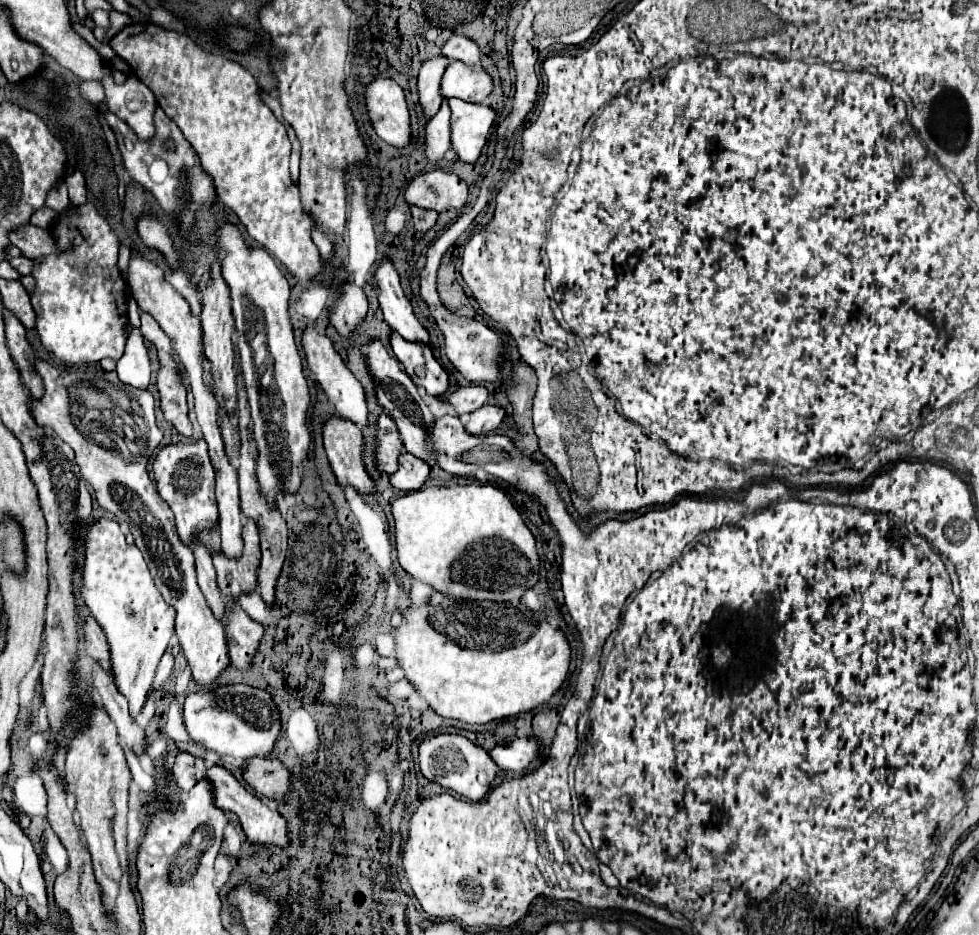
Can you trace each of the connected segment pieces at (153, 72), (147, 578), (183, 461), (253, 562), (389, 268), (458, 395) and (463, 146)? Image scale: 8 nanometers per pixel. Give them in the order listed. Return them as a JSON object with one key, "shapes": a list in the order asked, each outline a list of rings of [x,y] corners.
{"shapes":[[[[130,23],[112,37],[110,47],[134,69],[138,79],[154,91],[158,105],[190,141],[204,171],[214,179],[218,201],[232,209],[246,227],[248,235],[256,239],[274,259],[278,259],[300,283],[312,283],[312,279],[322,271],[322,261],[310,237],[310,215],[302,209],[298,187],[292,185],[290,179],[290,139],[286,135],[286,127],[262,103],[256,79],[238,63],[202,49],[188,35],[162,29],[154,23]]],[[[106,517],[94,521],[86,531],[84,547],[82,587],[78,593],[106,635],[114,685],[128,699],[130,715],[136,717],[152,689],[160,657],[174,635],[174,607],[162,599],[142,553],[136,545],[126,543],[116,521]]],[[[204,439],[196,443],[166,445],[154,459],[154,479],[160,497],[170,505],[176,519],[178,537],[190,543],[192,535],[210,529],[218,523],[216,497],[214,497],[214,467],[210,463]]],[[[250,519],[242,525],[244,551],[238,559],[228,559],[224,553],[212,553],[216,581],[224,599],[236,599],[240,593],[250,593],[256,587],[258,569],[258,531]]],[[[382,257],[374,271],[374,287],[378,287],[378,303],[386,323],[398,331],[406,341],[428,343],[428,331],[416,319],[410,301],[406,299],[398,273],[390,259]]],[[[478,385],[460,387],[448,395],[448,403],[454,407],[458,417],[480,409],[486,403],[486,399],[488,399],[488,391],[484,387],[478,387]]],[[[448,99],[448,107],[450,107],[450,129],[452,129],[452,149],[456,151],[456,157],[464,163],[474,163],[480,157],[482,147],[488,141],[492,123],[496,113],[486,107],[486,105],[478,105],[478,103],[466,103],[462,99]]]]}

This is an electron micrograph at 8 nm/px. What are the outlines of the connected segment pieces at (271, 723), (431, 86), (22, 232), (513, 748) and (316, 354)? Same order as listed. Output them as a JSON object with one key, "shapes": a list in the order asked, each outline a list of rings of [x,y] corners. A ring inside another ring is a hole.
{"shapes":[[[[222,685],[214,691],[202,689],[188,693],[182,715],[190,741],[218,755],[230,753],[236,759],[252,759],[256,755],[268,757],[280,735],[280,711],[270,693],[250,685]]],[[[442,55],[422,63],[420,73],[418,73],[418,103],[422,107],[422,115],[426,119],[432,119],[440,105],[442,105],[442,97],[438,93],[440,87],[440,79],[442,79],[442,71],[446,69],[448,59],[442,59]]],[[[30,223],[14,227],[8,233],[8,239],[12,245],[16,245],[22,255],[27,258],[36,258],[54,251],[54,241],[47,229],[38,229]]],[[[520,737],[506,745],[496,745],[490,749],[492,761],[504,771],[524,771],[538,757],[538,741],[532,737]]],[[[304,327],[302,331],[302,349],[304,349],[304,357],[306,357],[306,365],[310,367],[316,383],[322,387],[322,391],[328,395],[330,403],[334,405],[336,413],[342,415],[344,419],[350,419],[352,423],[366,425],[368,421],[368,409],[366,409],[366,399],[364,399],[364,389],[360,385],[360,381],[350,373],[350,369],[344,365],[344,361],[340,359],[340,355],[334,351],[332,341],[322,335],[316,327]]]]}

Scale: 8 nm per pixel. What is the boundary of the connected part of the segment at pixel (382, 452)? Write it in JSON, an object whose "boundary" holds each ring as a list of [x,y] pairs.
{"boundary":[[[380,413],[376,431],[376,469],[384,473],[394,473],[398,469],[398,455],[402,451],[402,441],[394,421]]]}

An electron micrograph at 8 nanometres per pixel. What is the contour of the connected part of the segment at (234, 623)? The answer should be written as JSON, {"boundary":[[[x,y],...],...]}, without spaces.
{"boundary":[[[226,601],[224,611],[224,631],[228,643],[228,657],[238,669],[248,669],[250,661],[260,645],[264,627],[252,621],[238,603]]]}

